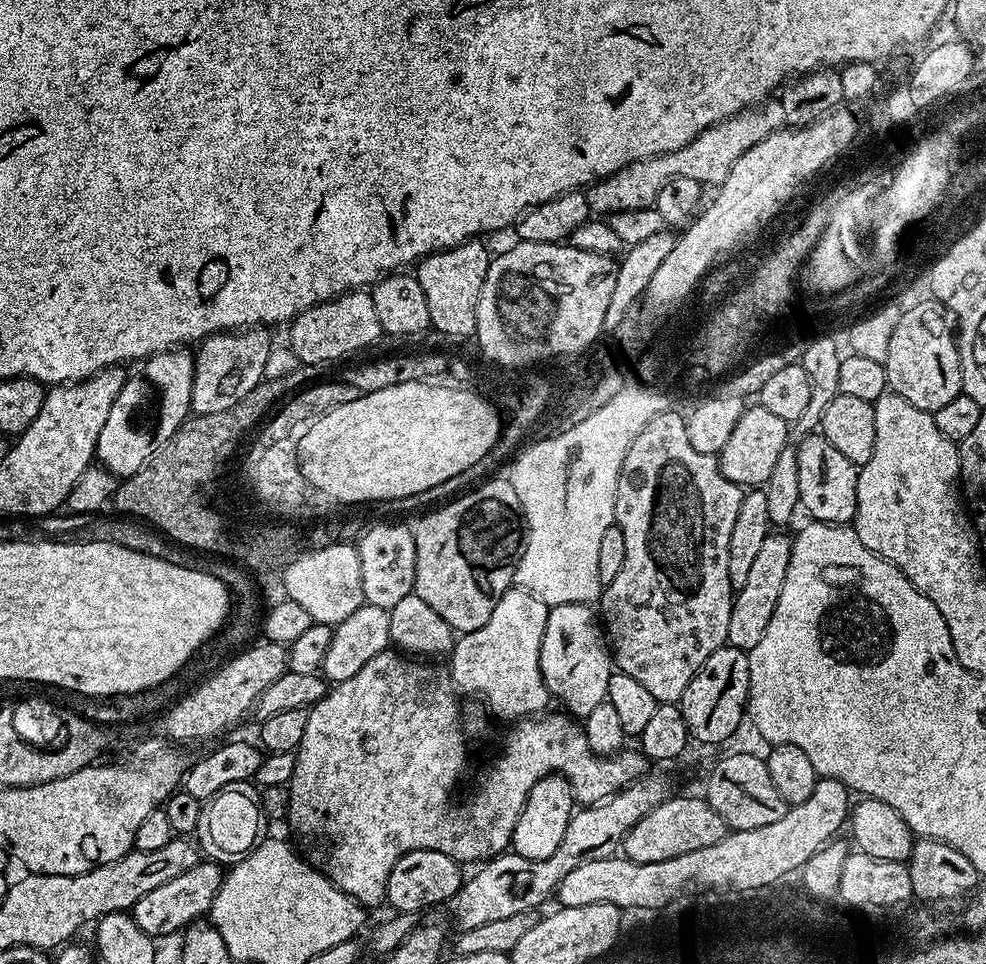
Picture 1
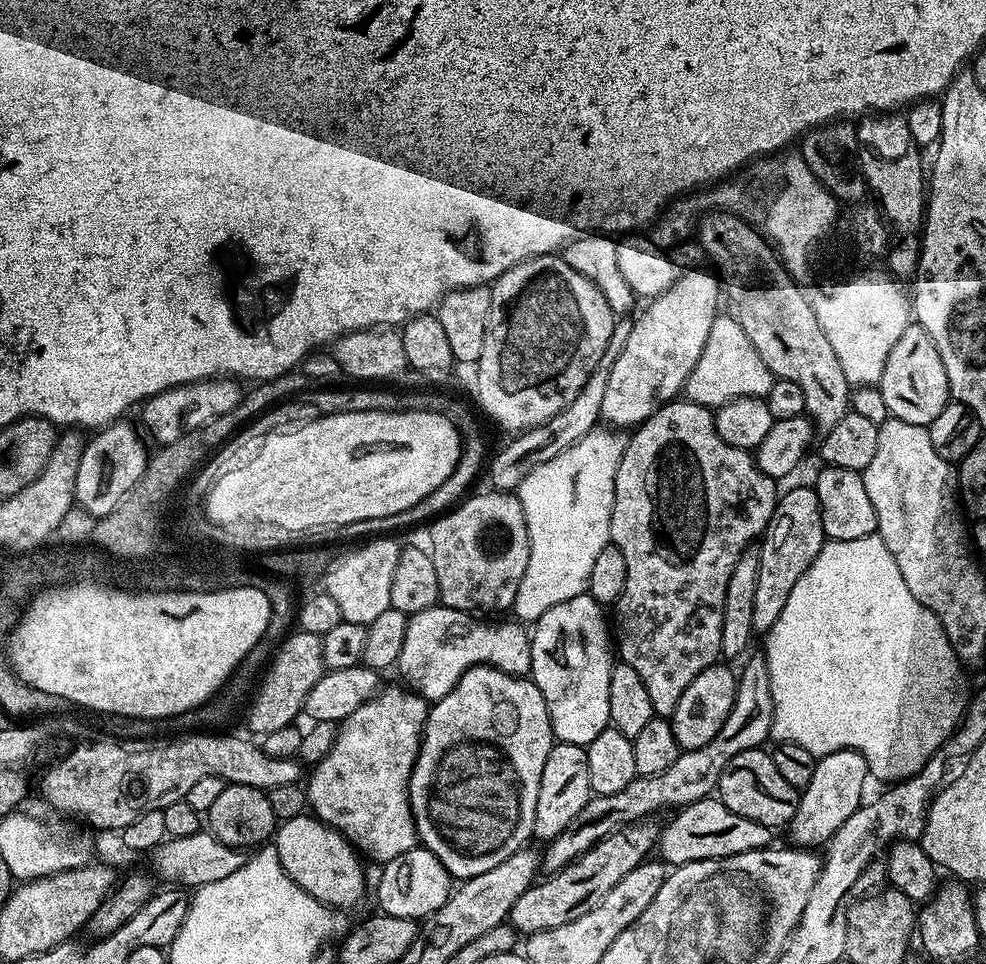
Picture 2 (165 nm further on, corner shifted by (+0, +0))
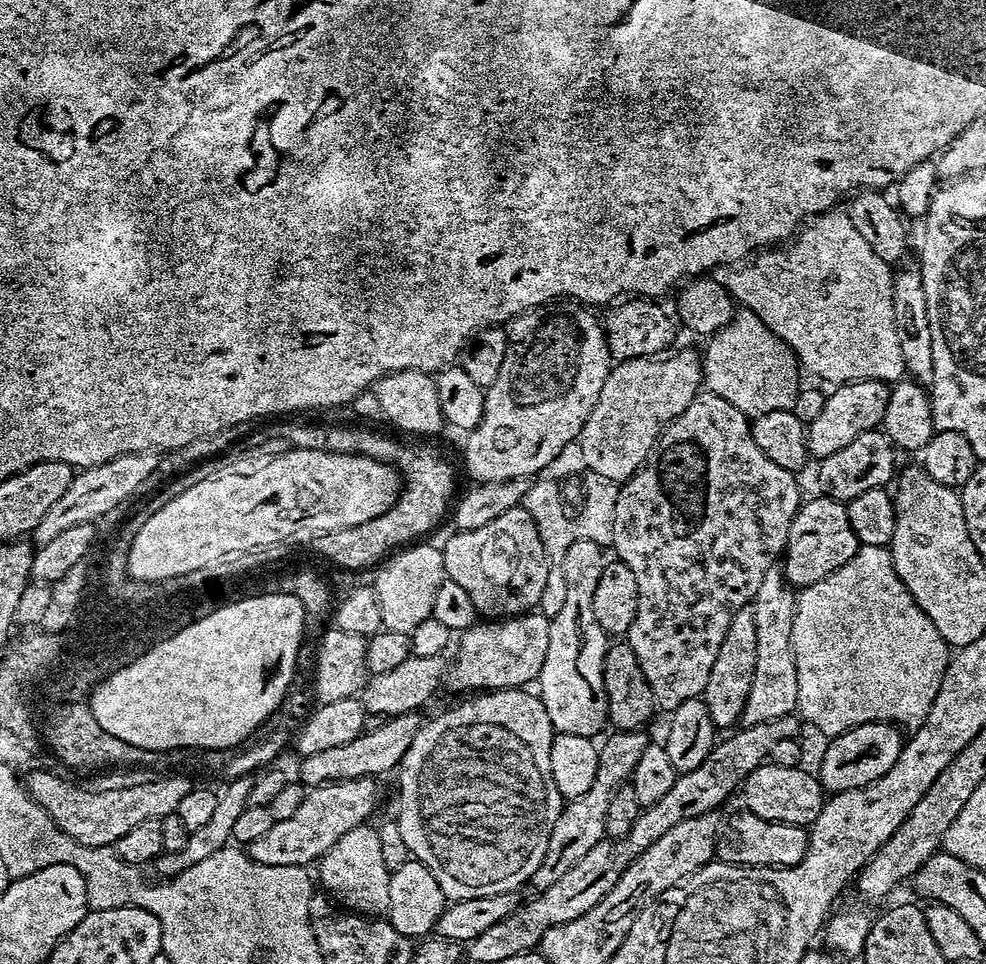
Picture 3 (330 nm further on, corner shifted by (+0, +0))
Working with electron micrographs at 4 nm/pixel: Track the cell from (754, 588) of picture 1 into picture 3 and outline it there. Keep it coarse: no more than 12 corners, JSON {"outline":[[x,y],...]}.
{"outline":[[823,494],[790,522],[782,575],[803,590],[861,543],[847,507]]}

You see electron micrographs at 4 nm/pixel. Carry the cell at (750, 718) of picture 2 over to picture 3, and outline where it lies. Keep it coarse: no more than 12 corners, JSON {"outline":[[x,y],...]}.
{"outline":[[776,566],[750,607],[758,650],[739,719],[797,711],[797,593]]}

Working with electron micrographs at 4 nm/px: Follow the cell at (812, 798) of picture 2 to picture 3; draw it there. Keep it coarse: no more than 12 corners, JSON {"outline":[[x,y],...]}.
{"outline":[[855,724],[820,760],[825,793],[866,786],[894,766],[901,729]]}

